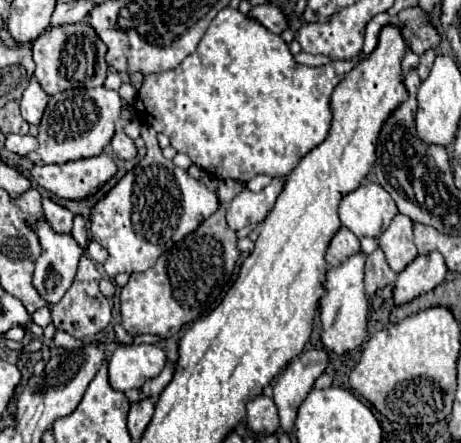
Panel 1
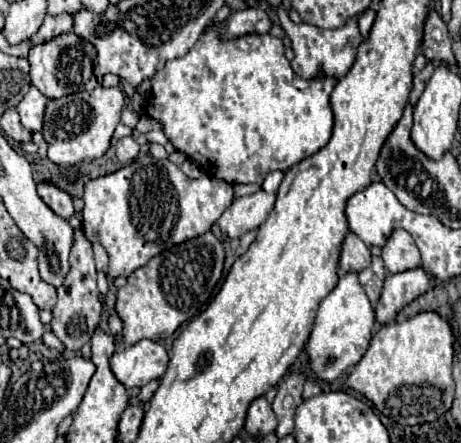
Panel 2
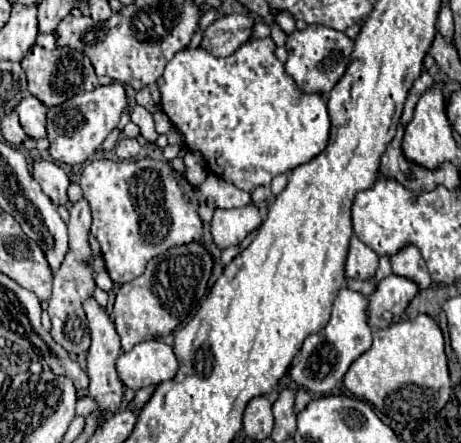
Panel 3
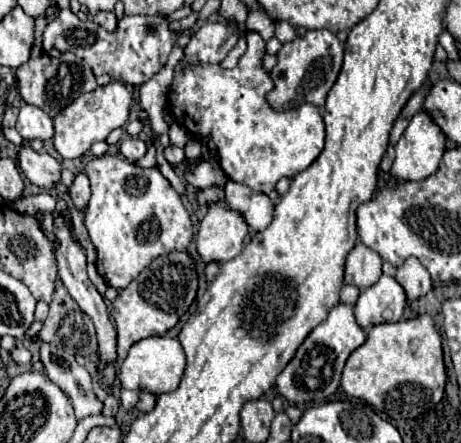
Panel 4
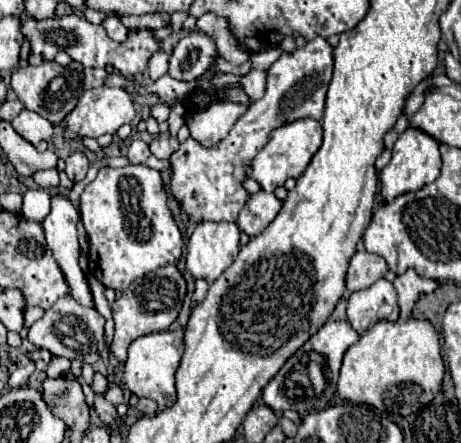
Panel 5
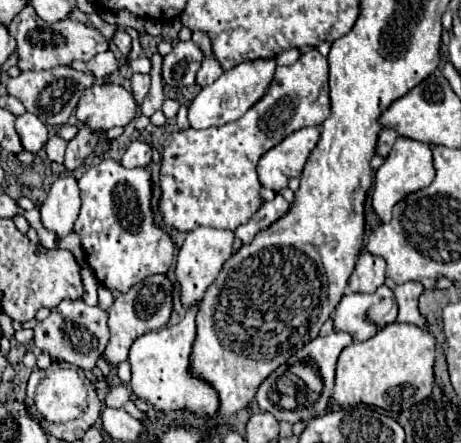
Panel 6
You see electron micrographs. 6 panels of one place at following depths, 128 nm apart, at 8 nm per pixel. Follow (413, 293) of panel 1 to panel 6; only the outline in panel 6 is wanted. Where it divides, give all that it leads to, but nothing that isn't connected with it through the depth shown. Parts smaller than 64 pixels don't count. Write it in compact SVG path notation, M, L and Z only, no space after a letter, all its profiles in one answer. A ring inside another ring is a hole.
M380 286L372 294L354 294L348 292L336 306L332 314L334 330L336 332L348 332L352 340L362 342L372 338L374 334L380 332L380 324L388 324L396 320L396 310L392 308L390 314L386 314L386 322L374 322L374 316L370 316L370 308L380 302L380 300L394 300L394 294L388 286Z

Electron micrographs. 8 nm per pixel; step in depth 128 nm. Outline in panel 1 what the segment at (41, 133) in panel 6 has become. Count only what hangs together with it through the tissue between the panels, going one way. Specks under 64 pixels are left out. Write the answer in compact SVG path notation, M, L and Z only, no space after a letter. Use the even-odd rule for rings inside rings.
M32 78L30 84L28 84L28 88L26 88L24 94L22 94L22 100L20 100L22 118L24 118L28 124L36 124L36 126L38 126L46 104L48 104L48 94L40 88L40 84L36 82L36 78Z

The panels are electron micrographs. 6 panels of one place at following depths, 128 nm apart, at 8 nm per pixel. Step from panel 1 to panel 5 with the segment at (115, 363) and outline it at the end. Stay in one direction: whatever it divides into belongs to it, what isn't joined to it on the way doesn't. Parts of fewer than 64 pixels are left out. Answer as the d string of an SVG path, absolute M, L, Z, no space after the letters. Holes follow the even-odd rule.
M184 328L178 330L164 330L140 336L128 348L128 360L122 374L122 384L140 396L152 398L158 404L158 412L170 408L176 402L176 388L174 388L174 374L178 370L180 358L184 354Z

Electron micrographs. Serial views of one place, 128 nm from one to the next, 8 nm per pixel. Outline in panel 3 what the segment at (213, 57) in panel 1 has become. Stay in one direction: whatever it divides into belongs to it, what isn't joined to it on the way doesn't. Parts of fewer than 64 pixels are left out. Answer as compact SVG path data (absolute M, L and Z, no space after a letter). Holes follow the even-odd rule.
M272 38L246 42L226 58L214 58L204 48L182 50L166 64L166 70L158 80L162 110L184 134L184 146L204 154L210 174L248 192L258 186L270 186L274 176L310 162L326 148L330 136L330 118L324 98L320 94L302 94L286 74L284 64L274 56L274 50Z

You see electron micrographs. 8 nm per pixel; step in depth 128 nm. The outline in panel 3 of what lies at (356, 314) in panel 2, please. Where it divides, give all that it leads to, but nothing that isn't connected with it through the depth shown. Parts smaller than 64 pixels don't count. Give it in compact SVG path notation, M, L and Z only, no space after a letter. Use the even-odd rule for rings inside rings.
M342 288L338 292L332 304L330 322L320 332L310 334L304 340L298 358L292 362L290 366L292 382L314 394L330 394L336 388L336 384L344 378L350 364L372 344L372 330L366 318L366 300L368 298L364 298L360 292L348 288Z

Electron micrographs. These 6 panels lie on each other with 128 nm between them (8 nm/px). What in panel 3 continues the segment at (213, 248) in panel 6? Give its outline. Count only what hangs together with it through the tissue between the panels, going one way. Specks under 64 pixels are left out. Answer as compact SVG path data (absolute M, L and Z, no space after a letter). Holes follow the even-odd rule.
M254 204L242 208L224 208L224 210L216 208L210 222L212 242L220 250L238 246L260 224L262 224L260 210Z

